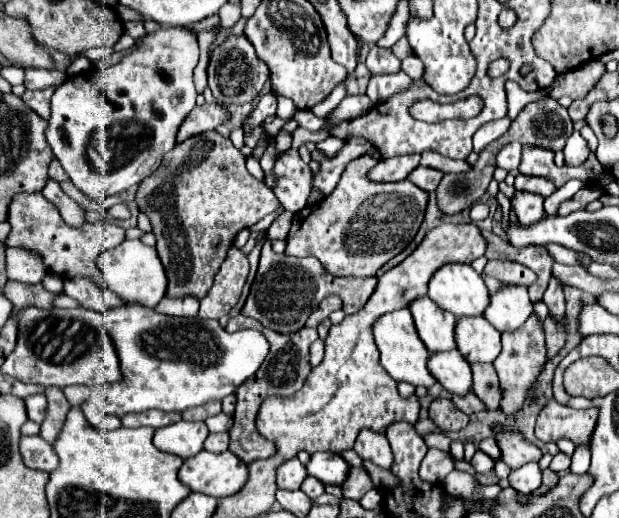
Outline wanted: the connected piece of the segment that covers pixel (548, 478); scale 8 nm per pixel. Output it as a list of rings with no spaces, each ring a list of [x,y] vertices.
[[[548,468],[548,470],[544,470],[544,472],[542,472],[542,486],[540,486],[534,494],[536,494],[536,496],[540,496],[540,494],[550,492],[550,490],[556,486],[556,482],[558,482],[558,474],[556,474],[556,472],[552,472],[550,468]]]

